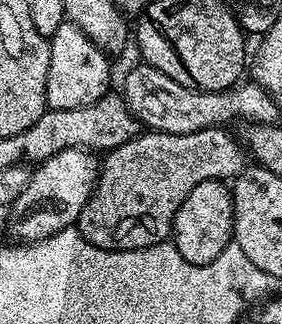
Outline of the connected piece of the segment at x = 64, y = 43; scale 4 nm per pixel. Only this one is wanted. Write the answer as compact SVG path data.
M64 22L58 25L58 29L50 37L50 73L46 73L46 101L53 111L65 111L66 109L82 109L86 105L94 105L104 95L109 94L108 82L112 79L112 67L110 57L78 25Z

